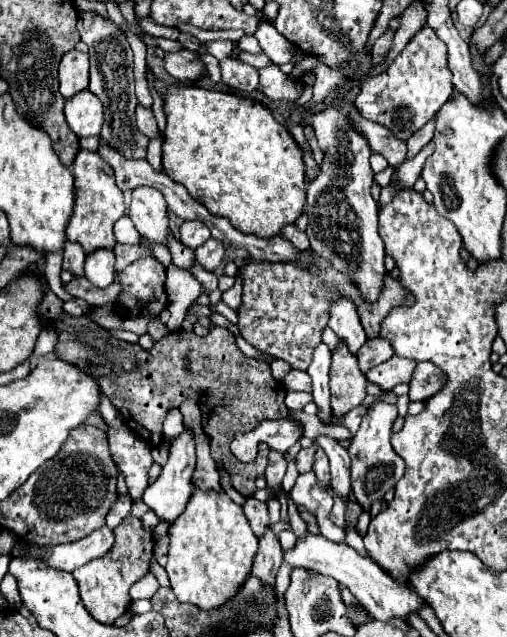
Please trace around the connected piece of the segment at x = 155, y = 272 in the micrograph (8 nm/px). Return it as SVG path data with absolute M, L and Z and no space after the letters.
M154 256L138 258L130 266L126 266L122 272L116 272L114 282L122 284L122 292L114 302L104 304L102 308L106 312L116 312L124 314L128 318L138 318L138 316L158 316L164 308L164 300L160 296L166 296L166 268L162 262L158 262Z

